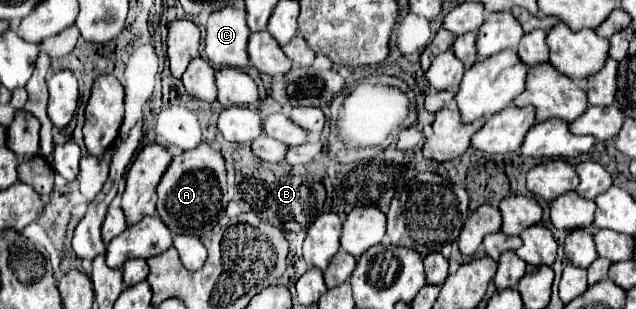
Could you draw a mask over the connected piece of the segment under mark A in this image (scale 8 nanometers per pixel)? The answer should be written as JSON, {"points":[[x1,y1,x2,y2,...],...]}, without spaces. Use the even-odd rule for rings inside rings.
{"points":[[203,142,197,148,175,156,157,186,157,196,157,214,173,234,207,234,217,224,219,214,229,204,225,160,221,152]]}

